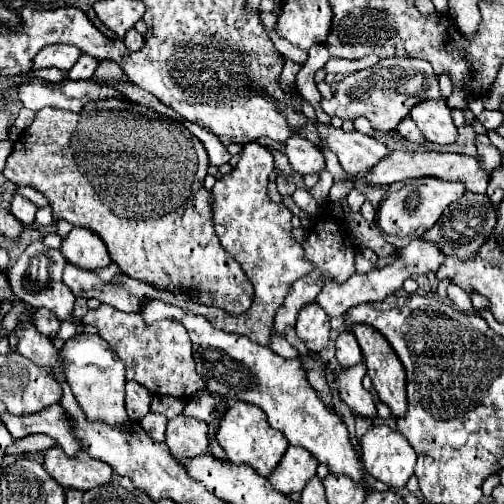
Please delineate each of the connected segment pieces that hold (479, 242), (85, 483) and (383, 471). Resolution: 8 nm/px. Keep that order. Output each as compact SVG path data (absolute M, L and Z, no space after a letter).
M467 192L457 202L449 204L443 212L443 216L435 222L431 230L427 230L421 240L431 242L439 246L439 250L445 256L457 256L459 260L473 260L479 254L479 248L493 236L497 224L497 206L491 204L491 200L485 194L473 194Z
M53 446L45 452L43 466L49 476L55 478L57 484L65 490L75 488L85 492L105 484L107 480L111 480L113 474L113 468L103 464L101 460L95 460L85 452L81 452L81 456L77 458L69 458L59 446Z
M373 424L359 440L365 470L389 488L403 488L413 476L415 450L385 424Z

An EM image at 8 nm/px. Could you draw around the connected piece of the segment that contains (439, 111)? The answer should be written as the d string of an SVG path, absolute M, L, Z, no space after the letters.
M425 100L411 108L411 118L423 136L433 144L453 144L457 128L445 100Z

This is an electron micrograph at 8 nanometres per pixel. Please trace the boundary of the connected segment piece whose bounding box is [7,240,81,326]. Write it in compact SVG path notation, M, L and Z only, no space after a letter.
M41 240L39 242L31 242L27 246L27 250L19 256L19 260L7 270L7 278L9 278L9 286L13 290L15 296L19 296L25 304L33 306L33 308L47 308L53 310L55 316L63 322L63 320L73 320L77 326L81 324L81 320L77 320L73 316L73 304L75 304L75 296L73 292L63 284L61 274L65 268L67 260L63 258L61 250L55 248L47 248Z

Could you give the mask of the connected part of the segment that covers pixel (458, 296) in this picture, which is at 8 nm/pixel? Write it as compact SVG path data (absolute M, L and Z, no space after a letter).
M451 284L449 288L447 288L447 296L453 300L453 304L461 310L461 312L471 312L471 298L469 298L469 294L463 290L463 288L459 288L457 284Z

